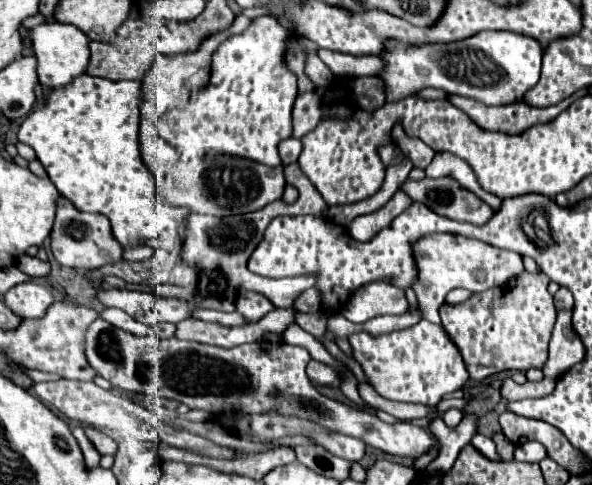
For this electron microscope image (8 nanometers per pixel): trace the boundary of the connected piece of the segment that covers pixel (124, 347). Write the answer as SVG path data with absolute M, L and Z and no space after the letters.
M97 318L85 332L85 356L89 366L93 366L93 370L101 378L109 380L115 388L171 398L189 406L191 410L195 408L211 414L263 414L265 410L281 410L281 414L301 414L301 418L313 418L313 422L321 422L321 426L329 426L329 430L361 438L365 444L385 454L411 460L417 460L437 444L437 438L429 436L429 432L421 426L409 422L387 424L373 414L367 414L353 406L345 406L343 402L319 394L305 374L305 366L311 356L303 346L259 340L235 348L217 348L179 338L143 338L119 330L109 322Z

